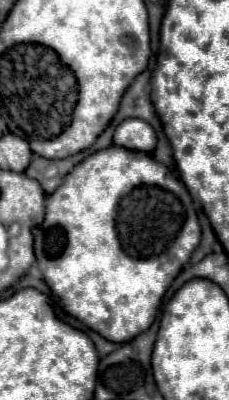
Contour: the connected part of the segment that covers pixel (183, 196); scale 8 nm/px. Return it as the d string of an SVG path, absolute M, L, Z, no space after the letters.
M109 146L105 150L99 150L91 156L87 156L83 162L79 162L63 180L63 184L47 198L47 210L45 210L45 220L39 228L33 228L33 236L35 236L35 256L37 256L37 266L43 274L43 280L47 282L47 286L51 288L53 296L59 300L59 304L63 306L63 310L73 316L75 320L83 322L85 326L89 326L93 332L101 334L105 340L111 342L119 342L125 344L129 340L133 340L135 336L139 336L141 332L145 332L153 320L155 314L159 310L161 298L167 292L167 288L171 286L171 282L175 280L175 276L181 272L183 264L191 258L193 250L199 244L201 238L201 226L191 202L191 196L185 188L185 184L169 172L169 168L161 162L157 162L151 154L145 152L129 152L127 148L117 148L117 146Z

